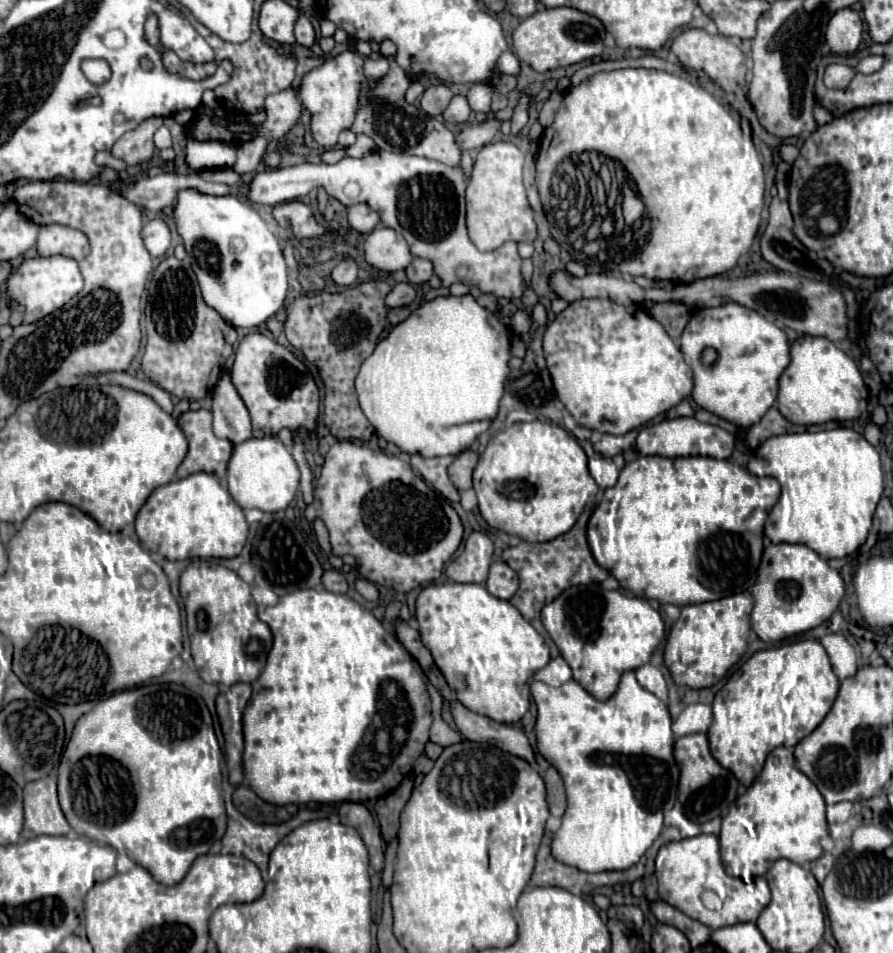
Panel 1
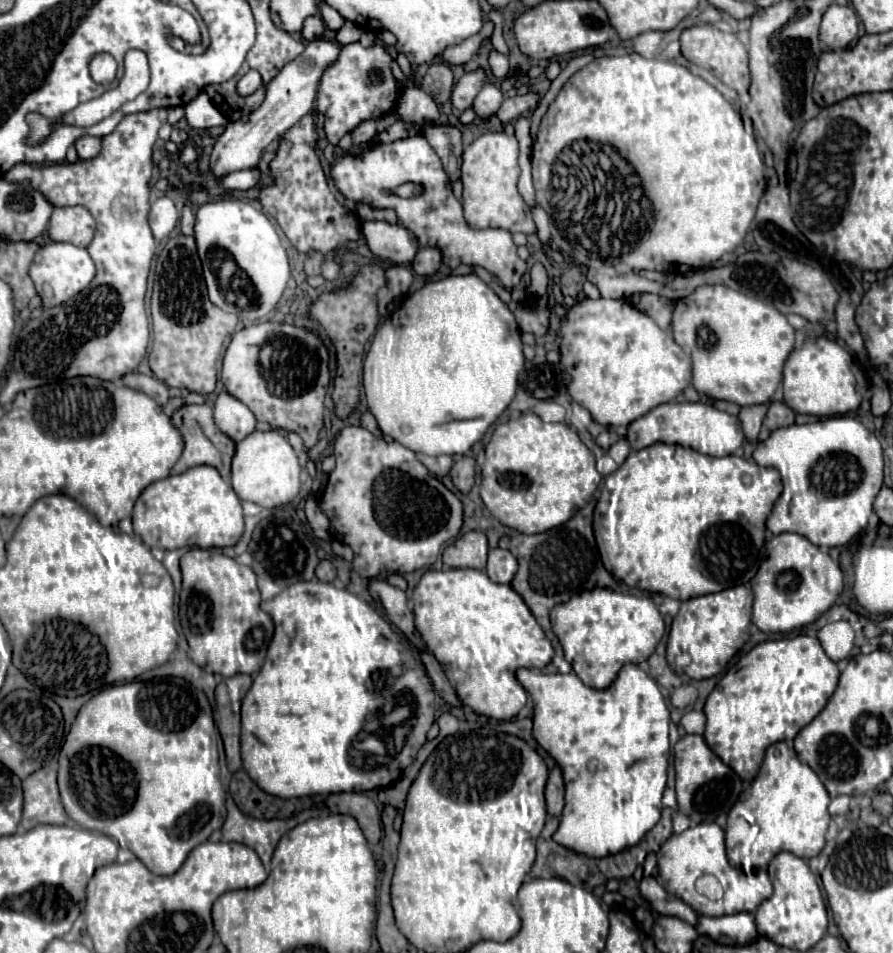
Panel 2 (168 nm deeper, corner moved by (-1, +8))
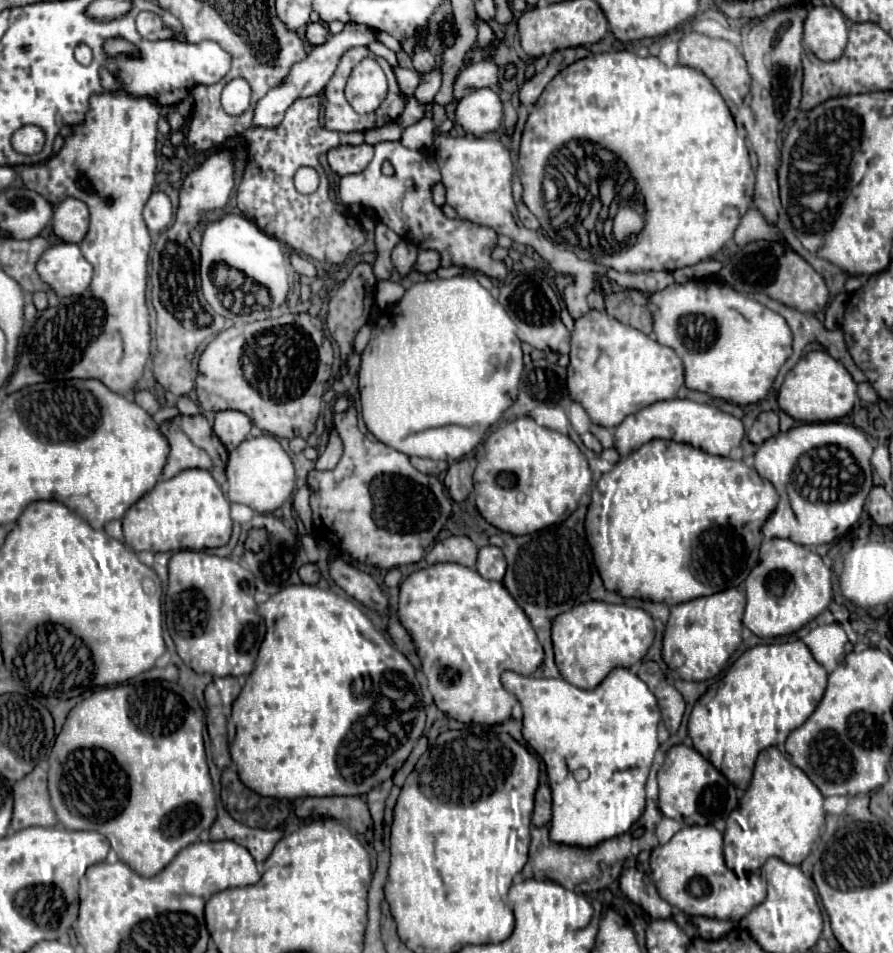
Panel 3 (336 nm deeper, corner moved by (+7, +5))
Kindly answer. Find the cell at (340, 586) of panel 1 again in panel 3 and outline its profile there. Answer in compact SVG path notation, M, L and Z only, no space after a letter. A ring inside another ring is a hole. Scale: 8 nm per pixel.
M304 564L300 568L300 578L304 584L318 584L320 580L320 570L316 568L316 564Z

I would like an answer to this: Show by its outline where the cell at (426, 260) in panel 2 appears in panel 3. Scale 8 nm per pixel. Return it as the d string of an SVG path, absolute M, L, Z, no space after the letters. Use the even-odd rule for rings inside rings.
M420 250L418 252L418 260L416 260L416 270L418 272L424 272L424 274L430 274L430 272L436 272L440 266L440 254L434 252L434 250Z

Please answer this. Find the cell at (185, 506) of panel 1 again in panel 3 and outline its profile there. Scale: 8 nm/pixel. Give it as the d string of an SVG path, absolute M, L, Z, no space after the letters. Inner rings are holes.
M184 470L170 480L158 482L144 498L140 498L122 518L124 540L134 552L176 552L176 550L204 550L218 548L230 540L232 518L230 502L224 498L220 486L208 470Z

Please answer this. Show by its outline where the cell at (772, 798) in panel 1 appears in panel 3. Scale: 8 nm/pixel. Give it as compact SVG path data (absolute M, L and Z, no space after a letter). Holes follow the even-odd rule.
M766 748L758 754L752 782L740 800L740 814L748 820L748 832L742 826L726 826L724 832L724 858L726 866L742 876L742 872L756 872L770 856L788 864L802 864L816 842L824 824L824 796L812 780L794 766L778 748Z

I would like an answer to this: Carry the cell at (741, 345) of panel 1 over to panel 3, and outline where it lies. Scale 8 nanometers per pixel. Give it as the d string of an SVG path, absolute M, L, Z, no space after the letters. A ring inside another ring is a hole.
M690 280L686 284L666 286L664 290L650 294L648 310L654 320L652 328L656 340L670 346L684 362L686 386L690 390L708 392L714 398L724 398L732 404L746 406L764 400L778 376L778 370L792 354L792 332L780 314L718 282Z

